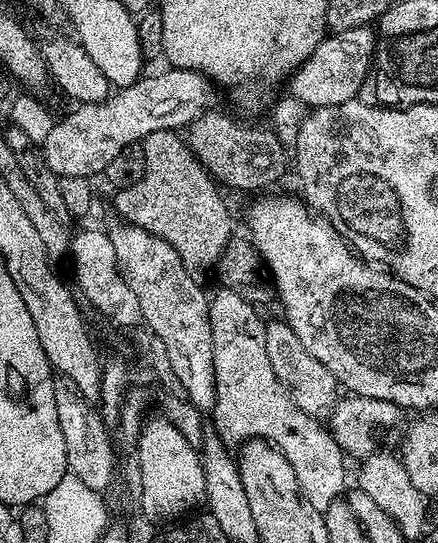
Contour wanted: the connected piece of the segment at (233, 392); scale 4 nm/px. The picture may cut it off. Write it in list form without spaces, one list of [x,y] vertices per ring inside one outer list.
[[[220,287],[216,296],[212,295],[207,302],[209,310],[209,326],[215,339],[213,350],[213,366],[215,367],[215,407],[211,409],[210,419],[215,419],[214,435],[228,446],[239,446],[248,440],[266,440],[274,444],[281,454],[293,466],[293,474],[297,474],[297,482],[307,499],[319,512],[326,513],[327,507],[339,496],[343,495],[347,480],[347,468],[343,465],[345,453],[337,446],[326,427],[319,426],[320,421],[306,416],[289,398],[289,394],[275,380],[273,366],[269,366],[269,357],[265,355],[265,320],[259,317],[260,309],[256,305],[245,302],[233,294],[233,290]]]

